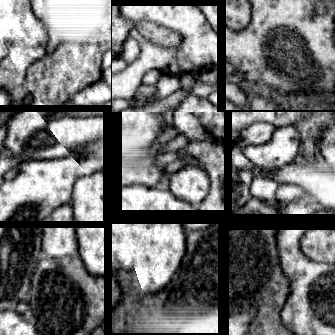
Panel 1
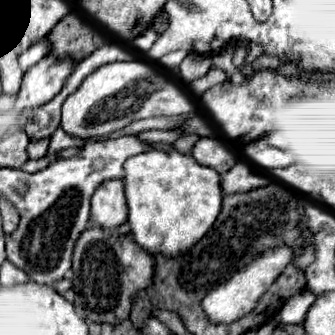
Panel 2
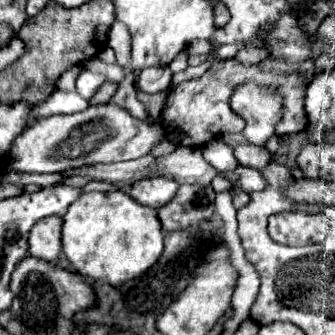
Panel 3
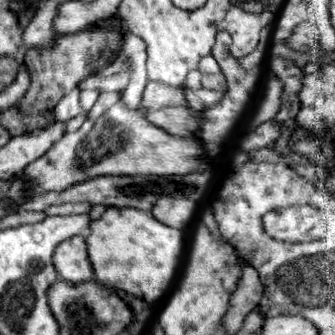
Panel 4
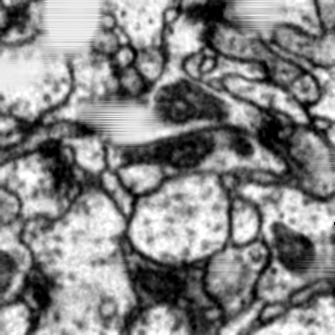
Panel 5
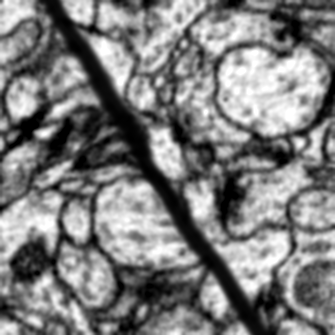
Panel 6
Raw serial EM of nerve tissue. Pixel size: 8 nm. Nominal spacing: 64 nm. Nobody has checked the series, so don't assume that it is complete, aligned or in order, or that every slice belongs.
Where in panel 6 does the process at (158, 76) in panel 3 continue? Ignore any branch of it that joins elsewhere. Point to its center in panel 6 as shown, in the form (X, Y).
(139, 92)

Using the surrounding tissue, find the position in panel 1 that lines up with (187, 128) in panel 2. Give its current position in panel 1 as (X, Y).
(162, 161)

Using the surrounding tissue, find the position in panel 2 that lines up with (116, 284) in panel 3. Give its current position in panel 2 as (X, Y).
(168, 254)

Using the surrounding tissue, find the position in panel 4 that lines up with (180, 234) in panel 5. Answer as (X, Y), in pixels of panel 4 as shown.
(141, 264)

